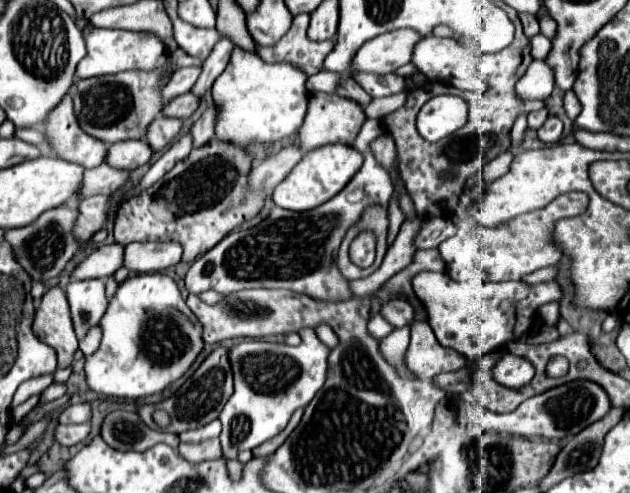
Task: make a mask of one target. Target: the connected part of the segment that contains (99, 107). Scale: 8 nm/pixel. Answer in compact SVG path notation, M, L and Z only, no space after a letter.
M183 49L173 51L169 57L167 65L167 75L163 71L123 71L115 75L101 75L101 77L89 77L89 79L79 79L75 83L75 93L73 93L73 105L75 105L75 117L79 127L103 141L103 143L117 143L117 141L127 141L127 139L143 139L147 125L155 119L155 115L161 113L161 89L165 87L167 79L181 67L191 67L201 63L201 59L187 55Z

